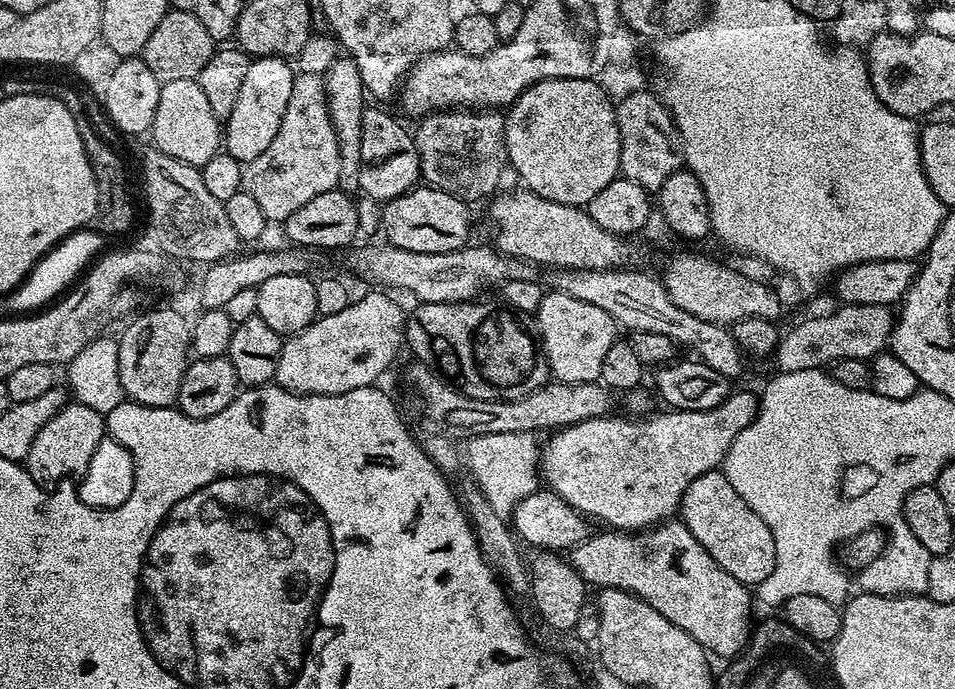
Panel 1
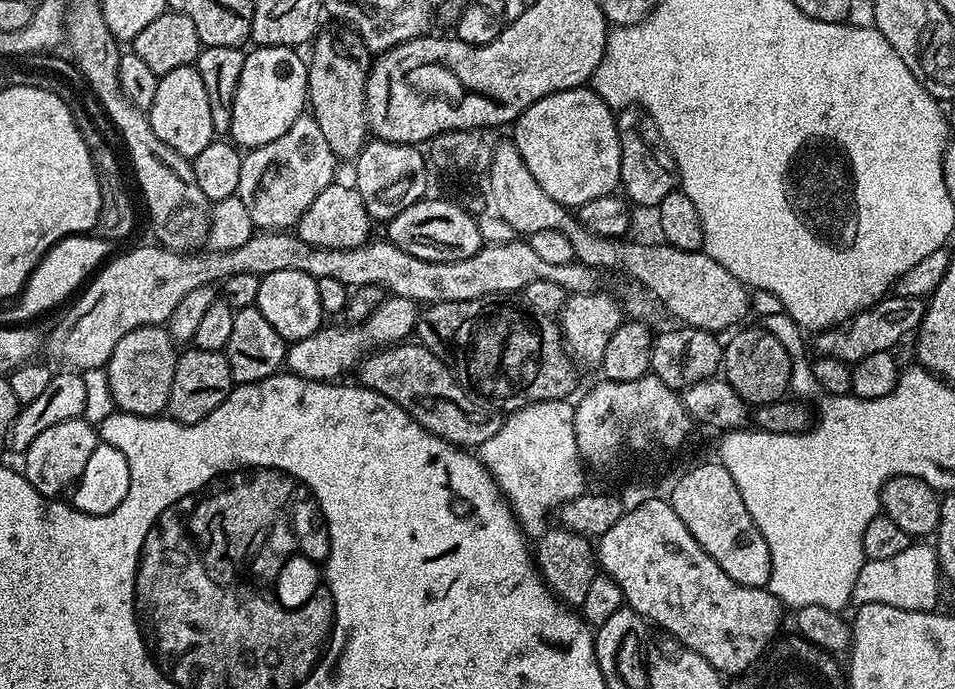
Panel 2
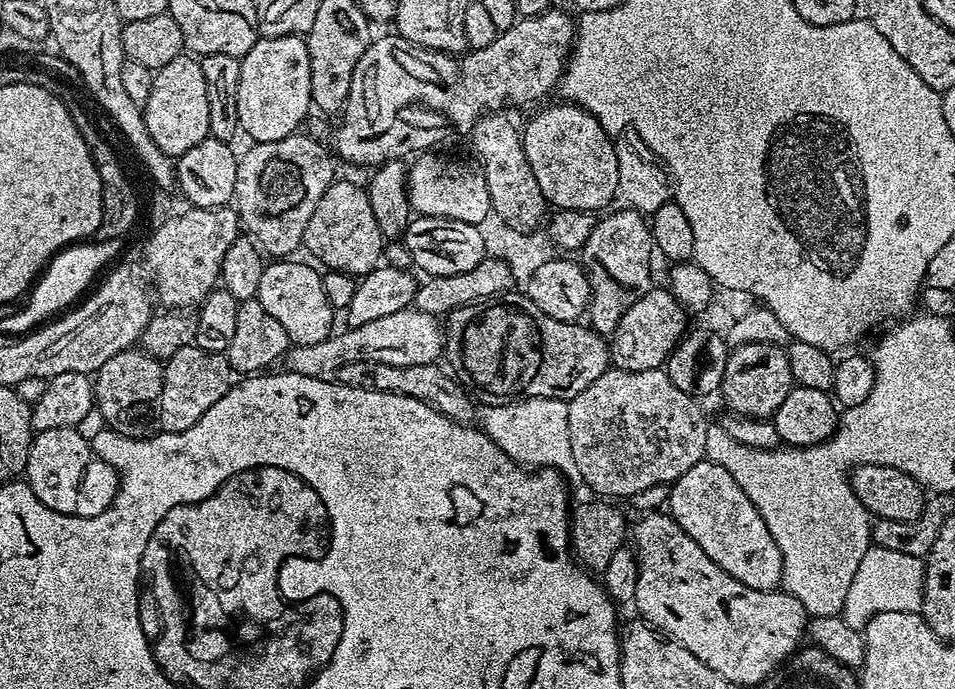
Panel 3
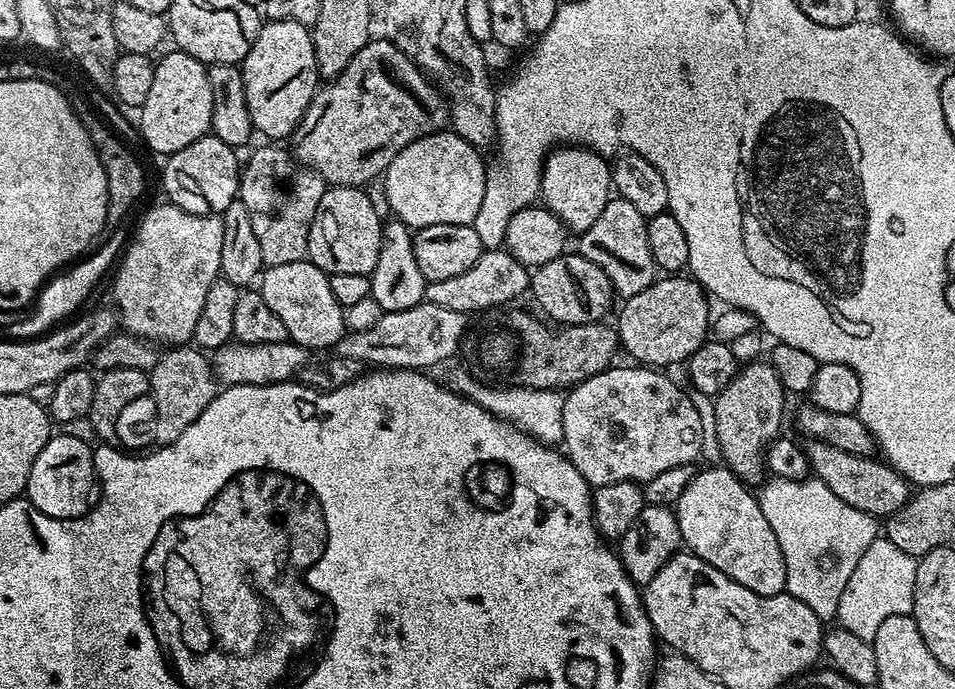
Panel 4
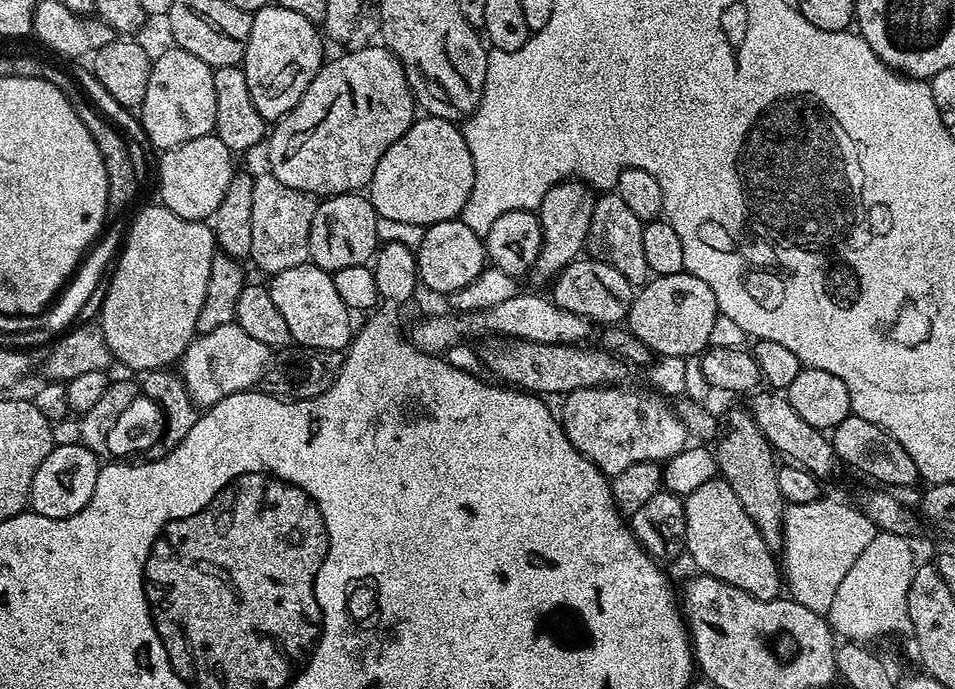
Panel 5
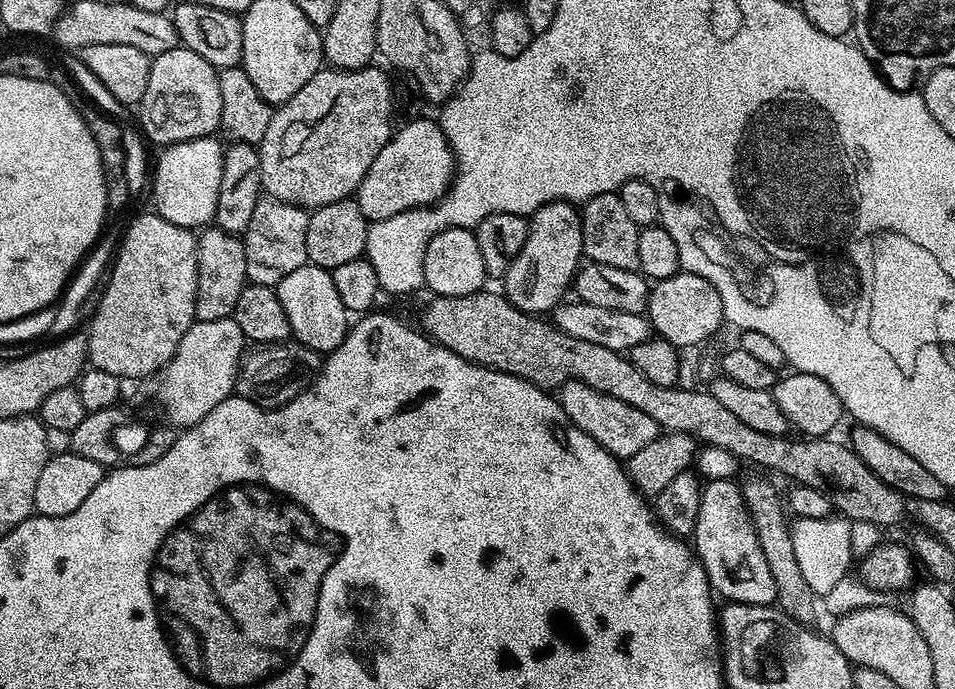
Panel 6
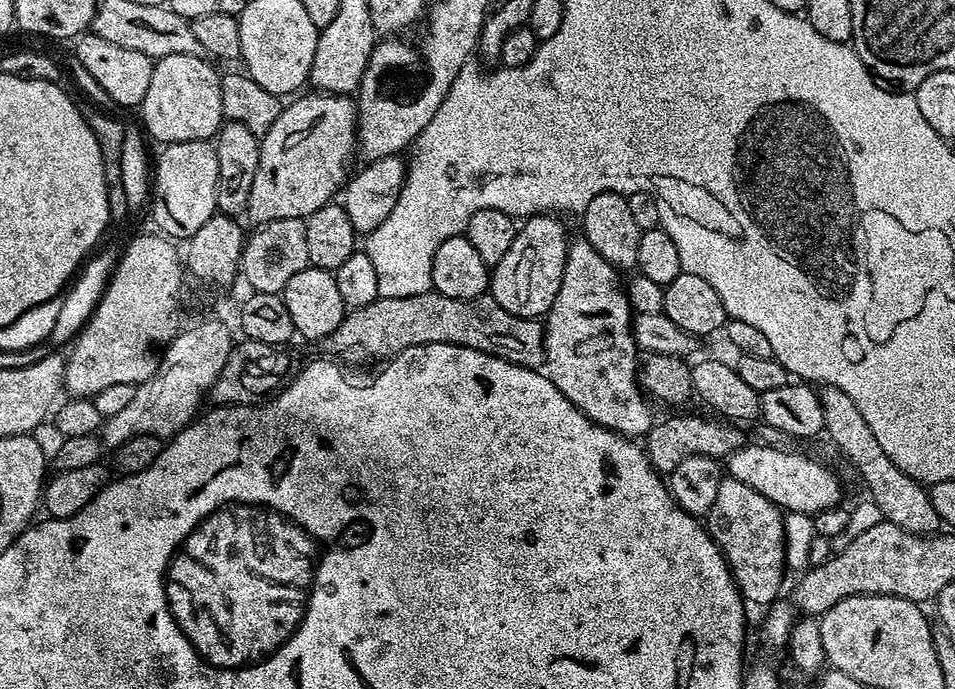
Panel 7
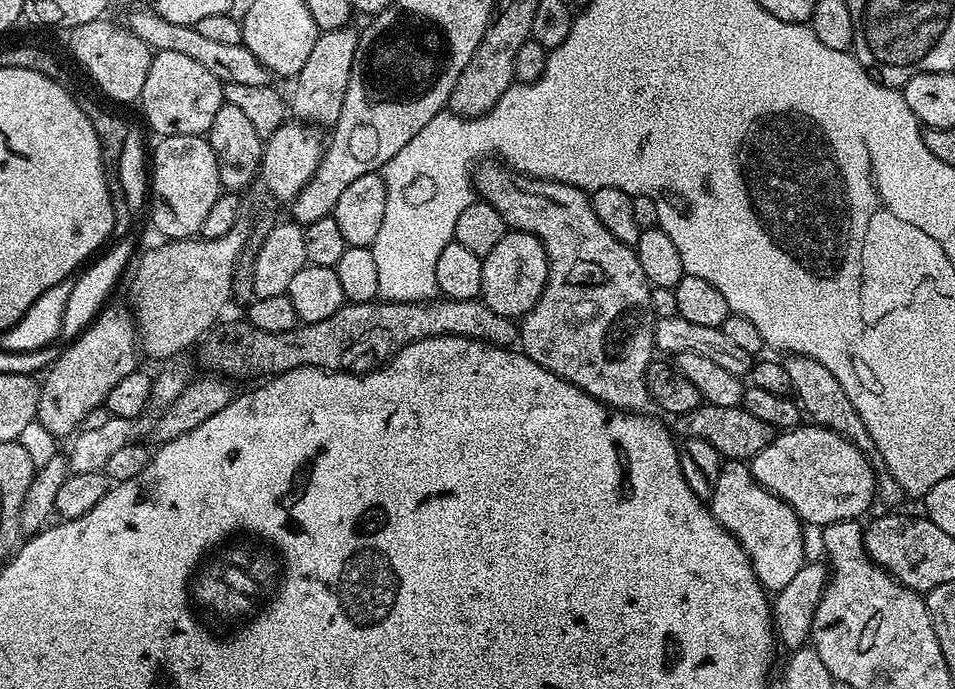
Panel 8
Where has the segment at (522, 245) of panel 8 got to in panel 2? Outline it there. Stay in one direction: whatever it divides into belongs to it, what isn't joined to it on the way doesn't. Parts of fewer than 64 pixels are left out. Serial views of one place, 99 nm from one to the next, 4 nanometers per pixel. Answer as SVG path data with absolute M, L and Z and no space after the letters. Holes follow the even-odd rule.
M581 86L562 90L534 102L511 125L510 139L515 144L518 154L522 154L522 162L534 174L534 182L542 186L556 204L563 204L569 210L579 209L586 202L594 202L594 198L611 196L617 191L620 183L620 163L622 150L618 142L616 116L598 93L591 87Z

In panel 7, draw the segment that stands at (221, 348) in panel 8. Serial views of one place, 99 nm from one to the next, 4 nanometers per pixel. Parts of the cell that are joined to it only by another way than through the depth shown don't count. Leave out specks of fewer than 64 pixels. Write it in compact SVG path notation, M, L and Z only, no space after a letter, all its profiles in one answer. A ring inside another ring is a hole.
M433 290L426 294L414 294L410 298L382 296L374 302L370 302L370 306L351 309L345 315L342 323L322 341L322 347L329 352L325 353L345 365L372 364L375 360L384 362L410 346L422 346L423 344L466 346L527 368L539 369L544 363L543 323L539 319L522 318L510 314L510 310L502 310L502 306L498 306L498 302L494 302L494 298L490 294L478 298L446 298L446 294Z

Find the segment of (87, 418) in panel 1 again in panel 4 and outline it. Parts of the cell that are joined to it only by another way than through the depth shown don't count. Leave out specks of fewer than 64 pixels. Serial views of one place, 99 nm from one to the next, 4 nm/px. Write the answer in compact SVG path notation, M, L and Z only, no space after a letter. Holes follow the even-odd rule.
M54 434L42 446L42 454L34 458L34 466L30 466L30 478L26 489L26 498L42 514L59 520L73 520L84 515L90 507L88 495L94 492L94 469L92 466L92 444L82 442L78 438L70 438L63 434Z

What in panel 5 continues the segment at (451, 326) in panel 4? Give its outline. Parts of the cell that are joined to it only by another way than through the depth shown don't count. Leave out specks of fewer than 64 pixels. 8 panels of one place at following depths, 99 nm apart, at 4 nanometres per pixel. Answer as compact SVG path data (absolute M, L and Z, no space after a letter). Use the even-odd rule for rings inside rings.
M517 291L514 298L509 298L507 302L501 302L499 306L490 306L477 312L462 312L459 310L447 310L441 316L428 316L413 332L410 332L411 339L417 348L423 352L433 354L444 354L447 348L452 348L455 344L460 344L463 340L474 340L478 336L489 337L491 334L500 338L513 338L515 340L533 340L539 344L563 344L565 342L584 342L588 336L589 321L578 314L570 314L570 310L562 310L547 295L535 296L532 292Z

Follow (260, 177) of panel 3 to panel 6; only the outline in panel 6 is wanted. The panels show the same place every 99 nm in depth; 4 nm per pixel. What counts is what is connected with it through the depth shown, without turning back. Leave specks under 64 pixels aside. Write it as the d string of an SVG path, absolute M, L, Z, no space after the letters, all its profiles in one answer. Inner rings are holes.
M261 198L258 206L254 206L254 218L250 218L250 226L242 234L251 283L275 286L290 270L309 263L306 254L308 217L309 213L299 204L289 204L286 200Z

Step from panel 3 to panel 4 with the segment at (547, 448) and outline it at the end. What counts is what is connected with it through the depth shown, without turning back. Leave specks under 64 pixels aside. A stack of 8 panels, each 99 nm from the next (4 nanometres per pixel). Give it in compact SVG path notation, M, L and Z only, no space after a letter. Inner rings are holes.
M459 359L444 360L436 364L430 370L433 380L439 384L450 386L453 392L472 400L478 406L482 406L490 414L494 414L499 420L507 420L515 428L533 436L549 446L556 446L563 441L562 434L562 406L565 393L554 388L514 388L511 386L496 386L500 388L480 388L480 384L459 364Z

